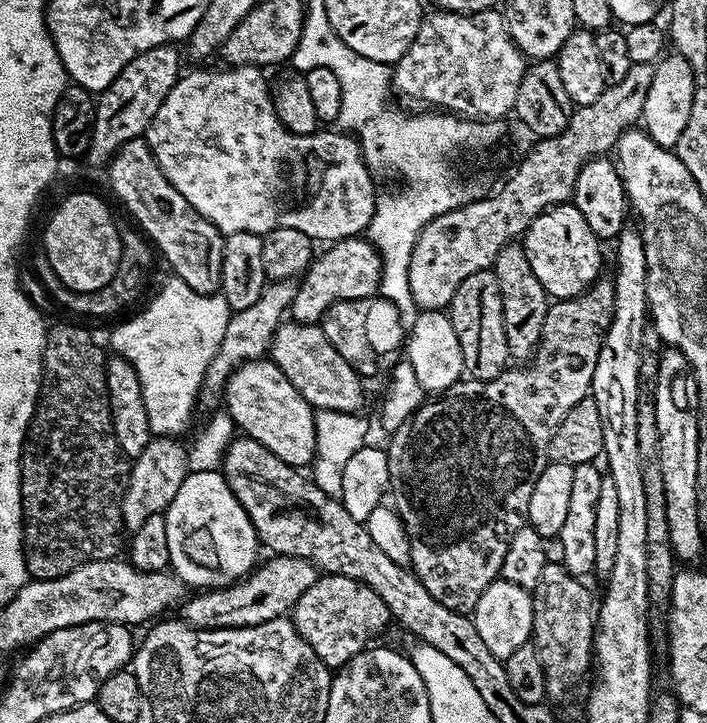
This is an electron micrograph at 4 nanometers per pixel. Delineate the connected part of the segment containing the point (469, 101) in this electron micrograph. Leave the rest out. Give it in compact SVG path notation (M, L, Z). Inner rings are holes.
M443 10L429 11L420 21L420 29L406 54L395 64L392 87L397 93L421 100L421 105L431 106L461 118L504 118L516 106L518 82L522 82L526 58L520 47L512 41L506 16L491 10L478 13L456 13Z

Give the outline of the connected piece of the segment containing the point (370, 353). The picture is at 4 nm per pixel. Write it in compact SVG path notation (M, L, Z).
M379 295L365 300L340 300L324 311L322 327L326 338L330 338L330 346L364 378L374 375L379 368L391 369L398 360L396 351L406 344L406 331L399 321L398 310Z

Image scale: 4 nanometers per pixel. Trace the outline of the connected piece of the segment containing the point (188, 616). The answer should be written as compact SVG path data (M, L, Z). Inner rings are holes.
M273 555L268 559L272 560L265 564L263 561L247 578L227 588L189 595L179 605L179 619L192 628L245 628L287 617L296 607L298 598L302 598L302 594L314 586L318 579L318 569L309 560L297 556Z

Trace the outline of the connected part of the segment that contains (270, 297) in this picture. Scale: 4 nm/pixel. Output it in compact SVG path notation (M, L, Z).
M291 280L269 283L258 298L258 302L254 302L254 306L250 306L250 310L231 313L225 337L222 338L221 345L218 346L218 350L209 364L208 372L205 374L203 387L206 392L219 397L223 393L228 379L241 364L247 364L250 360L259 360L269 351L274 334L280 329L280 325L285 323L286 317L289 315L296 297L296 289L297 285Z

